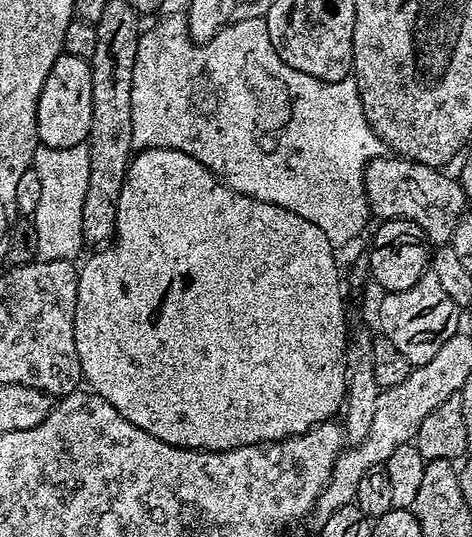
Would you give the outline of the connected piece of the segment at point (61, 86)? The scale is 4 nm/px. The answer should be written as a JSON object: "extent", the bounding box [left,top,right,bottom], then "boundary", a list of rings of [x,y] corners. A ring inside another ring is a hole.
{"extent":[36,52,92,149],"boundary":[[[63,52],[50,67],[42,95],[38,99],[36,135],[40,145],[61,149],[85,144],[92,118],[92,67],[74,55]]]}

